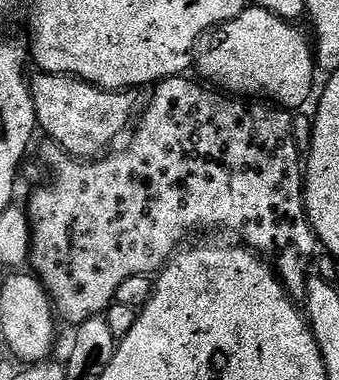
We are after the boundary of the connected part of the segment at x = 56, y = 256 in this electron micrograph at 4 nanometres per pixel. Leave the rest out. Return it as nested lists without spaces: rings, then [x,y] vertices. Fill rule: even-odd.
[[[173,75],[169,79],[161,79],[154,84],[152,91],[155,92],[152,93],[147,108],[144,111],[142,108],[133,130],[122,140],[122,143],[124,142],[123,147],[116,146],[93,159],[77,159],[74,155],[67,154],[56,143],[44,142],[41,163],[46,170],[47,167],[51,170],[51,183],[37,188],[32,193],[31,200],[25,204],[27,218],[31,224],[31,249],[33,252],[29,259],[29,267],[39,282],[43,284],[48,295],[51,296],[51,302],[58,318],[71,323],[70,325],[78,325],[89,318],[102,316],[107,308],[116,302],[115,293],[126,278],[137,277],[138,275],[151,277],[162,271],[176,250],[175,243],[181,242],[186,235],[191,235],[194,231],[205,230],[206,227],[220,227],[223,231],[232,231],[233,234],[240,235],[244,239],[240,240],[250,250],[270,260],[275,274],[279,276],[279,280],[287,291],[288,299],[296,305],[306,304],[307,280],[312,274],[311,262],[315,259],[317,240],[315,230],[311,228],[311,222],[307,216],[307,208],[303,206],[305,167],[301,162],[301,151],[299,155],[299,147],[295,144],[295,127],[291,124],[292,112],[287,109],[280,109],[275,105],[268,105],[263,101],[248,101],[243,97],[232,97],[230,94],[212,89],[194,78],[192,78],[193,80],[187,78],[191,77]]]

